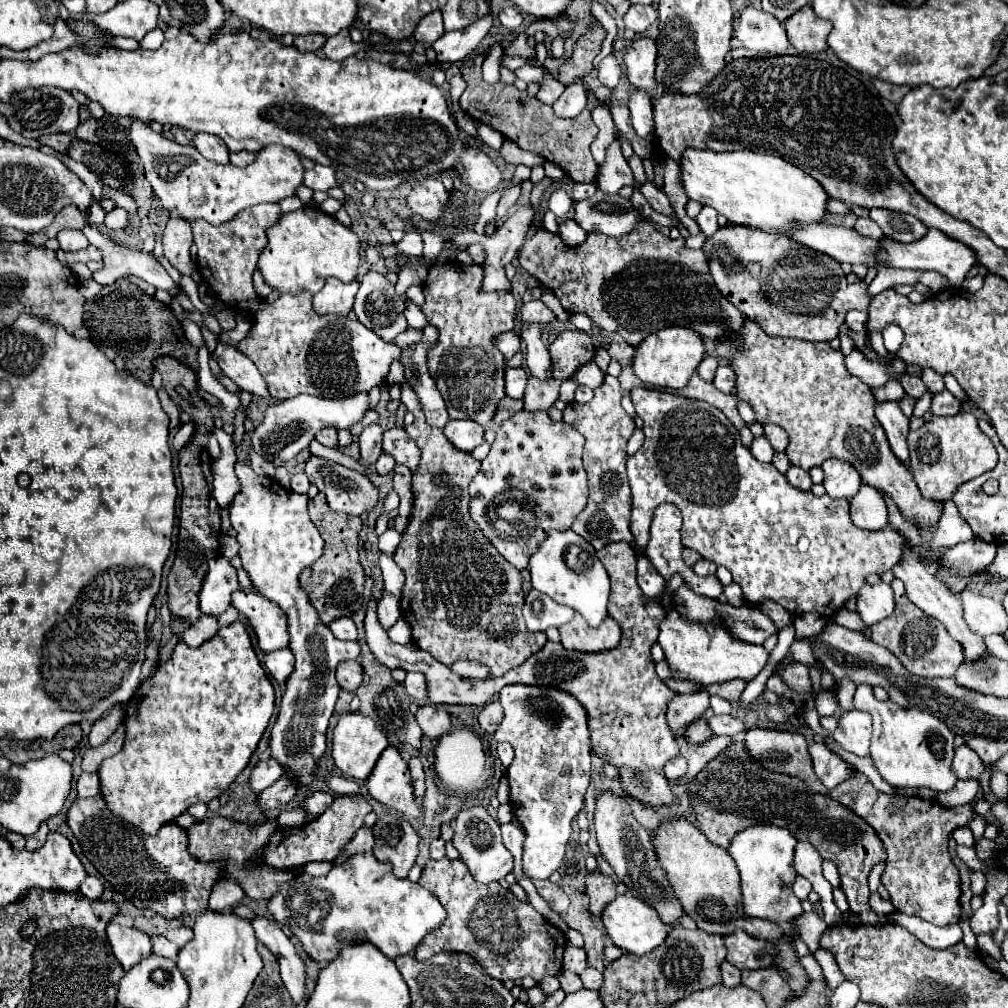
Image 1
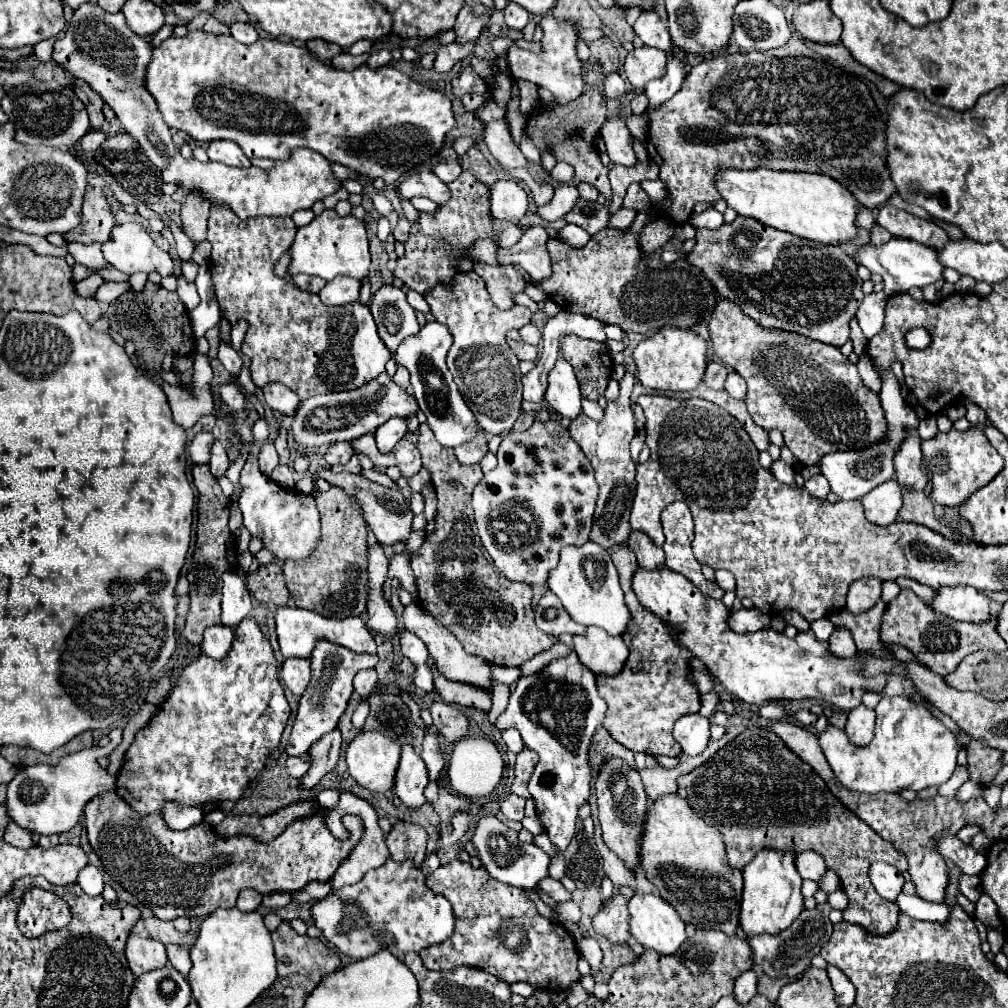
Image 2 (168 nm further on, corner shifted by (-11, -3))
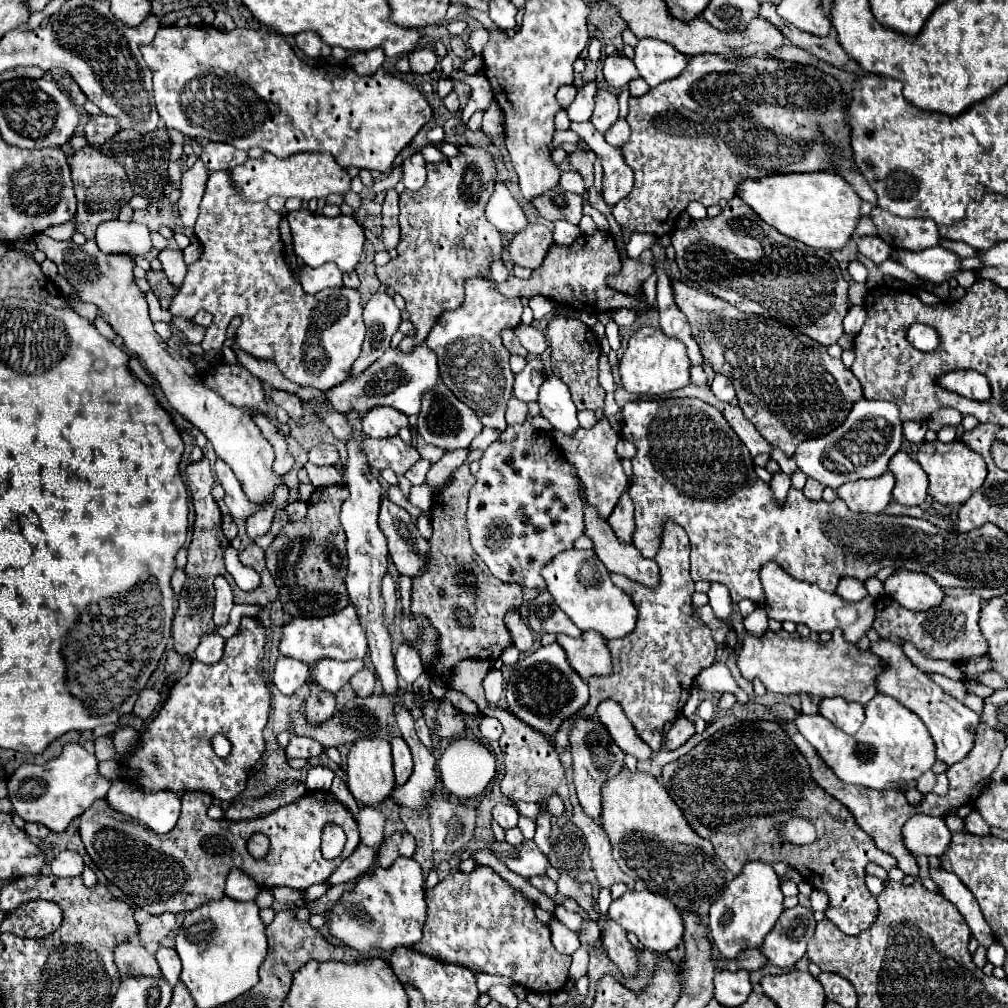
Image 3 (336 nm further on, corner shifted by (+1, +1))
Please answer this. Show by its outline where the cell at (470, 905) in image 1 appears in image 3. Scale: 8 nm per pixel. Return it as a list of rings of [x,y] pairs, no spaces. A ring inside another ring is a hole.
[[[476,866],[472,874],[450,872],[434,888],[426,890],[428,920],[424,926],[422,940],[414,946],[418,952],[448,962],[460,964],[474,972],[508,976],[514,984],[524,986],[530,992],[556,994],[568,982],[570,956],[560,954],[550,942],[550,928],[542,924],[534,914],[534,904],[518,890],[514,890],[506,880],[502,880],[492,868]]]

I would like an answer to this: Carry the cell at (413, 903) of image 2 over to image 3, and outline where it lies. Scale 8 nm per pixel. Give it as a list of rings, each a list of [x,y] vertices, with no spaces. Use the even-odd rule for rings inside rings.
[[[400,856],[400,860],[396,860],[388,870],[376,868],[374,874],[364,876],[354,890],[344,894],[330,910],[328,928],[332,936],[354,950],[394,950],[398,946],[412,946],[420,942],[424,920],[426,900],[422,868],[414,858]]]

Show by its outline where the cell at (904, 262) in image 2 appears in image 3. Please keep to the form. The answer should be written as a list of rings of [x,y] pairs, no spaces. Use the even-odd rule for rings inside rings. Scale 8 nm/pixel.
[[[934,246],[922,252],[896,250],[892,252],[892,260],[898,260],[918,278],[928,280],[932,284],[942,284],[954,278],[962,288],[970,288],[976,282],[976,274],[972,270],[960,268],[960,256],[942,246]]]

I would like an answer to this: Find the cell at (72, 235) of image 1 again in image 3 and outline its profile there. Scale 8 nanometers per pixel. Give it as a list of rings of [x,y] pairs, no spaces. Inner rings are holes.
[[[38,234],[34,236],[34,242],[36,248],[44,252],[46,258],[58,266],[58,272],[70,282],[74,290],[72,296],[76,296],[80,302],[92,302],[98,306],[98,310],[106,316],[114,332],[124,338],[124,346],[130,352],[134,352],[138,360],[144,364],[144,368],[160,382],[168,404],[186,420],[190,420],[200,432],[206,434],[216,454],[234,470],[248,500],[260,506],[268,506],[276,488],[286,486],[284,476],[278,476],[272,470],[274,450],[270,442],[262,436],[260,428],[254,424],[248,410],[236,408],[234,404],[228,404],[214,390],[208,390],[200,382],[196,366],[180,352],[172,350],[156,334],[152,320],[148,316],[148,304],[144,292],[134,282],[132,256],[100,252],[94,240],[88,240],[84,246],[76,246],[74,242],[58,242],[44,234]]]

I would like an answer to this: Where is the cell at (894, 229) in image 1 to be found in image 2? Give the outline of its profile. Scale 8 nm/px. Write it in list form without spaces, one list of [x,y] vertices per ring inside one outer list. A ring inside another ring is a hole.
[[[890,204],[880,208],[876,222],[896,238],[908,238],[936,250],[940,250],[948,242],[948,234],[942,228],[938,228],[934,222],[916,218],[914,214],[906,210],[898,210]]]

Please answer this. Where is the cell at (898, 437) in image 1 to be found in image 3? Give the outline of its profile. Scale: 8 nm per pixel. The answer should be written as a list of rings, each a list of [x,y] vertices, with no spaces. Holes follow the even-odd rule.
[[[896,452],[892,456],[888,470],[896,476],[894,500],[904,506],[920,506],[928,496],[928,476],[918,462],[914,462],[906,452]]]

